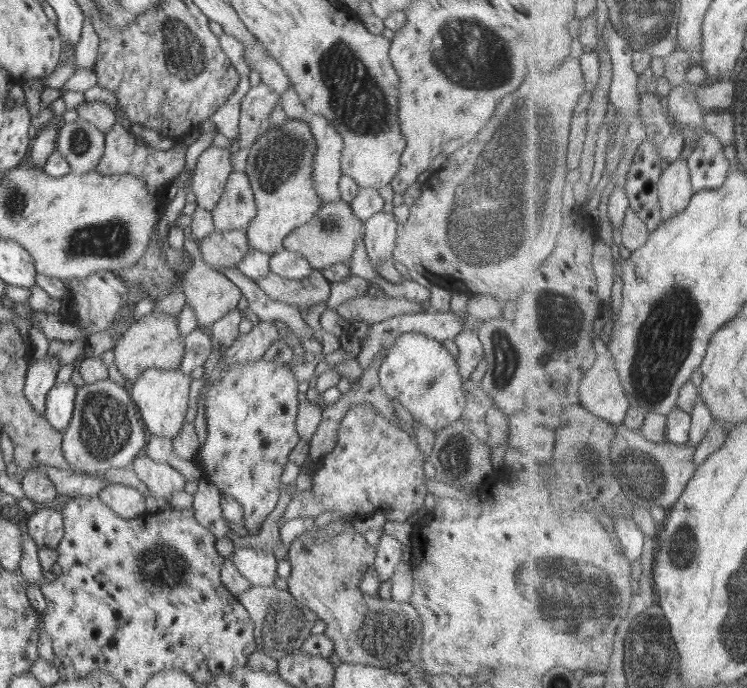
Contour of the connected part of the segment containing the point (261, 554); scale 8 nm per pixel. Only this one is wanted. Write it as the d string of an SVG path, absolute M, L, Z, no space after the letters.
M256 546L236 548L231 561L240 575L249 580L251 586L268 586L277 576L277 561L273 554Z

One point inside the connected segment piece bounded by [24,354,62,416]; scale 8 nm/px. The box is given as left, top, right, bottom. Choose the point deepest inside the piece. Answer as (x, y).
(41, 376)

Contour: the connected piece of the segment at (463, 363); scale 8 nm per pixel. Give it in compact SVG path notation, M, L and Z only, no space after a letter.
M469 328L460 331L454 338L458 346L457 365L464 382L470 380L478 362L483 359L483 346L475 329Z

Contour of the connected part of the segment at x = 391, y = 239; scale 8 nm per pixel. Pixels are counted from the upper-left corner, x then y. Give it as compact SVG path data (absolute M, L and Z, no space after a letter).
M380 210L367 218L364 225L364 244L368 258L370 258L370 266L376 272L376 276L379 276L378 266L382 266L393 256L398 222L394 214Z

